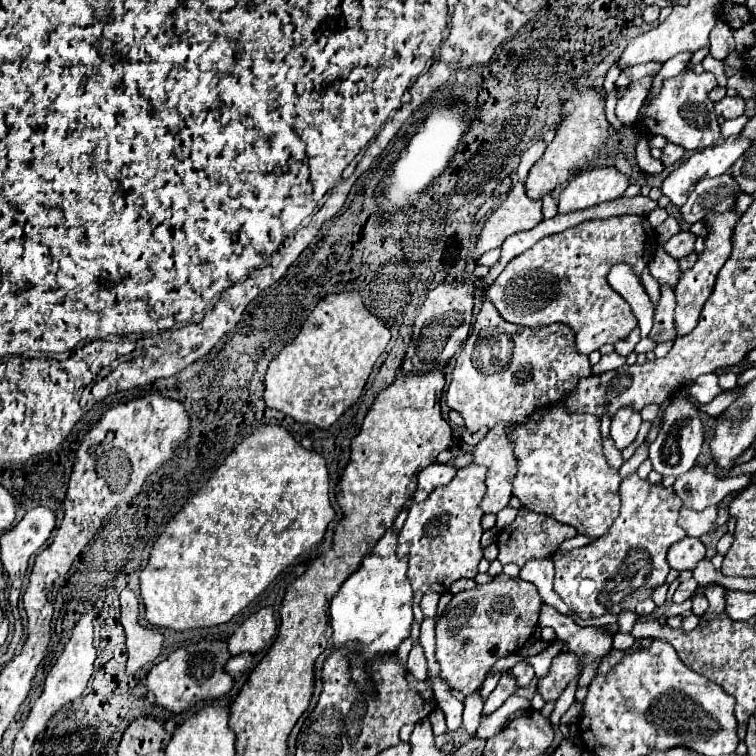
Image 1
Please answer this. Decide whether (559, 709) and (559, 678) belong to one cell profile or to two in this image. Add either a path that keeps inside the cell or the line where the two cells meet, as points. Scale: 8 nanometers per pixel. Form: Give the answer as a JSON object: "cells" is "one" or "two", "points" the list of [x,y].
{"cells":"two","points":[[555,703],[556,700],[558,700],[558,698],[560,698],[560,696],[564,693],[564,690],[573,681],[577,681]]}

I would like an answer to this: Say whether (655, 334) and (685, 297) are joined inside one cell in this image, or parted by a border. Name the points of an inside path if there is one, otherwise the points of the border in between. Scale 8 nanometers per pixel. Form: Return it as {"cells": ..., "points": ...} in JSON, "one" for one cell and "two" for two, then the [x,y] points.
{"cells":"two","points":[[674,289],[676,301],[674,318],[677,337]]}

